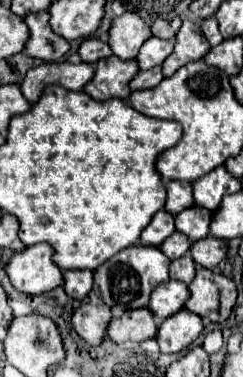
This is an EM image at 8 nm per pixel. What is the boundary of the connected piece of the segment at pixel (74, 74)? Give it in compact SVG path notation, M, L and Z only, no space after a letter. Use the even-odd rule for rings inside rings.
M50 62L50 64L40 64L32 70L28 70L20 88L28 102L38 102L38 98L42 96L46 86L58 84L68 90L82 90L86 86L86 82L90 82L92 76L94 76L92 64Z

